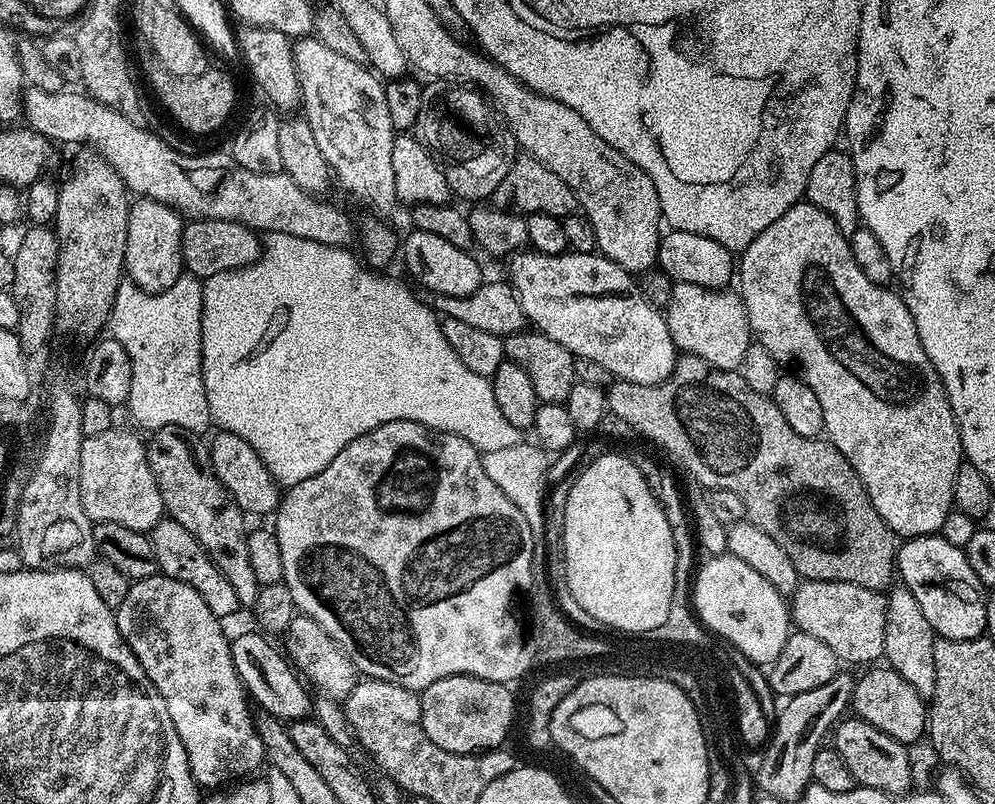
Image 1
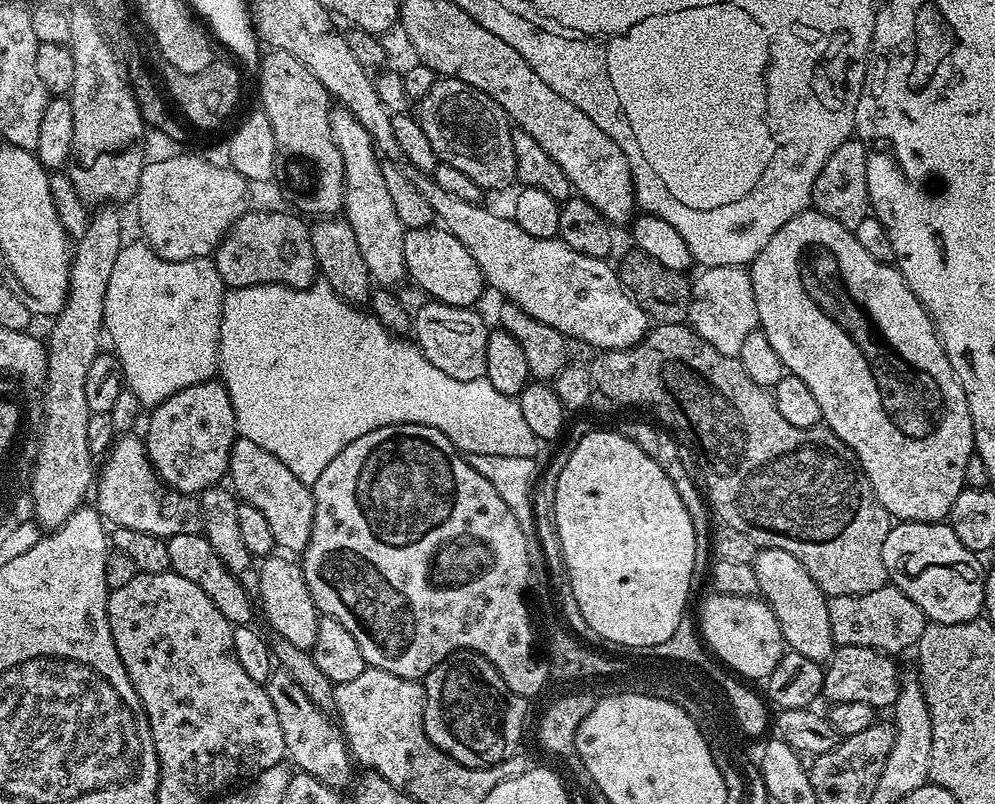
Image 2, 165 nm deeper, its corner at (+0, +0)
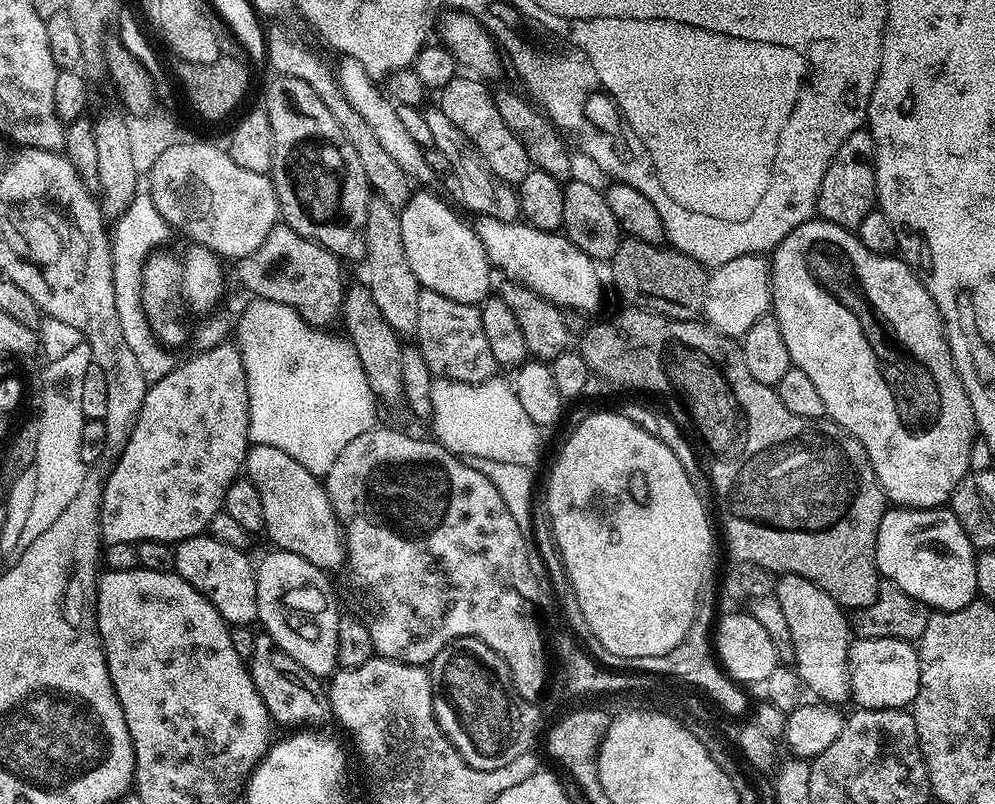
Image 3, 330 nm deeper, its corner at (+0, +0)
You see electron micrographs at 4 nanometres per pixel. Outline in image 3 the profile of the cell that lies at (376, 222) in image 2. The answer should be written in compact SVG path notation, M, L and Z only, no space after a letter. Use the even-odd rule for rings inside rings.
M373 198L368 204L368 217L364 227L366 234L366 265L368 264L368 284L366 290L378 302L382 318L401 338L415 337L418 330L418 294L421 286L406 262L406 250L402 246L402 226L397 209L391 208L386 201Z

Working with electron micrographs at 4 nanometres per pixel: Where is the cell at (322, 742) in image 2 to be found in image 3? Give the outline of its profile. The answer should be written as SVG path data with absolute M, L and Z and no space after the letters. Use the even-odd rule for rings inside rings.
M267 634L254 635L252 655L247 657L246 663L248 673L252 676L254 686L266 706L269 717L277 725L312 726L315 725L312 724L315 720L329 715L325 685L302 666L298 666L298 662L294 662L294 658L283 652Z

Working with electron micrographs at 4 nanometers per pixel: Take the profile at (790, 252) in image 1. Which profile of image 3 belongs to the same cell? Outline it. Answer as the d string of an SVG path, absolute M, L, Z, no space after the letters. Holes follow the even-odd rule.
M819 218L808 220L802 226L798 226L794 230L790 230L790 234L786 234L786 238L782 238L782 242L770 256L770 263L772 266L772 307L770 309L771 315L775 316L778 326L782 329L782 339L786 342L786 350L790 350L790 358L792 359L792 367L798 370L803 370L810 379L814 381L814 386L818 390L818 394L822 398L822 406L826 413L827 419L833 420L840 428L845 428L858 443L860 443L866 450L866 454L870 458L870 462L874 466L874 474L878 478L878 482L882 486L885 497L893 505L902 508L938 508L947 505L951 501L954 490L958 486L958 482L962 482L962 478L970 471L968 463L970 462L970 446L978 439L978 429L976 426L976 419L974 418L974 410L970 398L966 394L964 384L960 380L960 376L956 372L956 363L952 361L952 352L948 348L948 337L944 330L944 319L940 317L938 306L934 302L934 298L926 290L926 286L921 282L920 277L904 263L903 259L897 258L895 255L879 256L870 250L866 250L866 246L862 246L859 236L855 231L838 226L834 222L826 222Z

